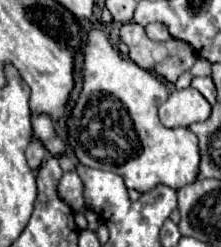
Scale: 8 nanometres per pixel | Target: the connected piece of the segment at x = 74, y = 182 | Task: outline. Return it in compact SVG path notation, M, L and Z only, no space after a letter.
M65 172L59 182L57 192L77 214L83 214L87 218L91 230L99 228L99 216L91 208L87 208L85 198L83 198L83 182L77 176L77 172Z

